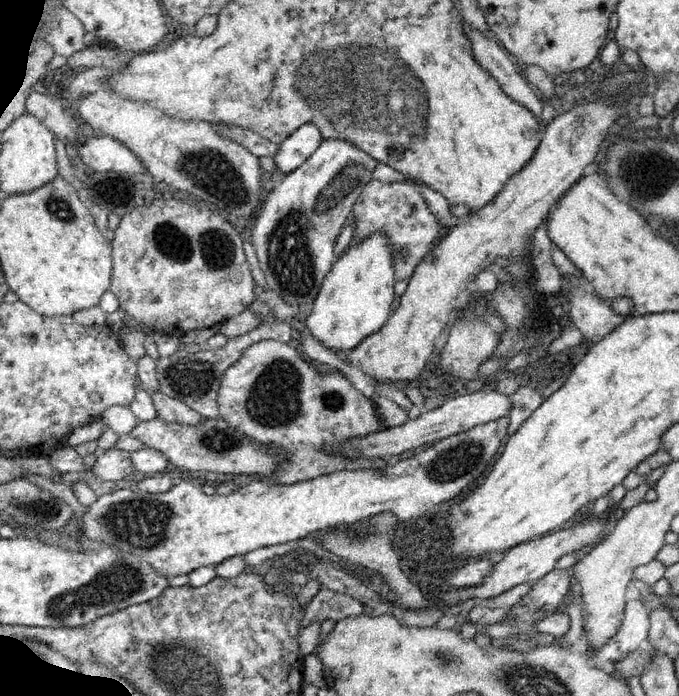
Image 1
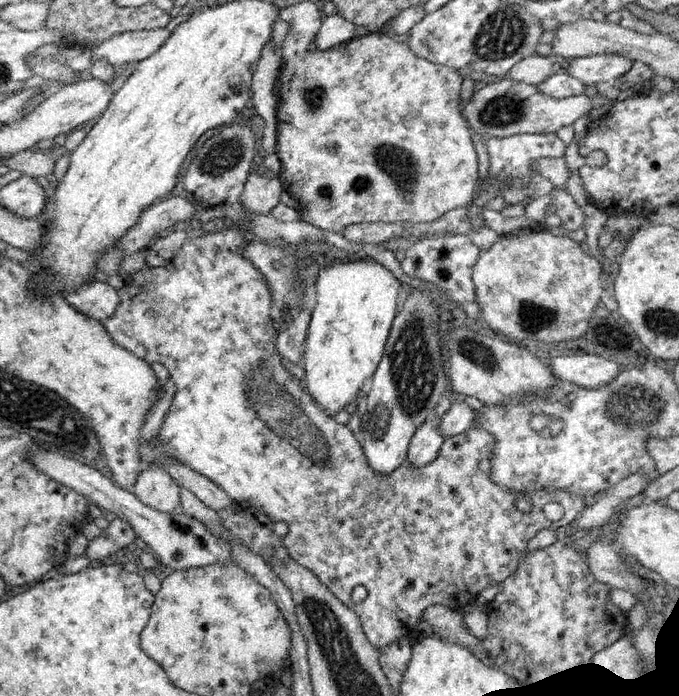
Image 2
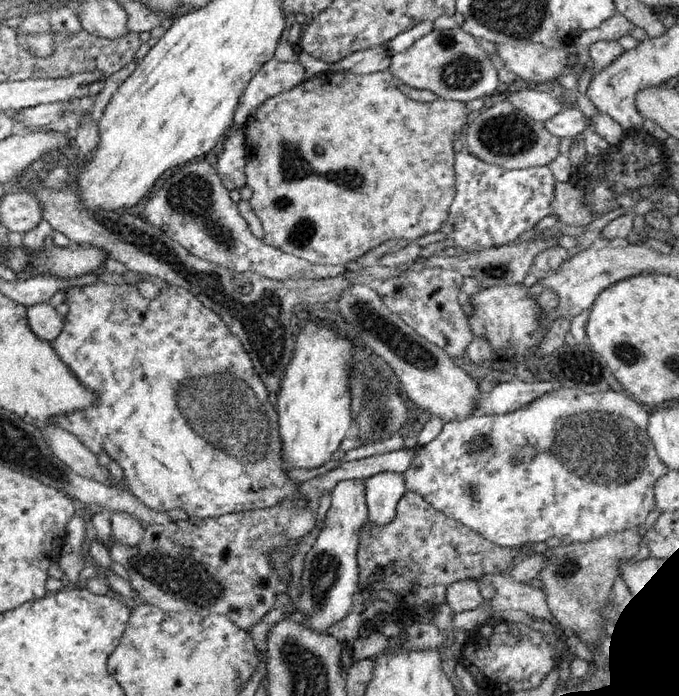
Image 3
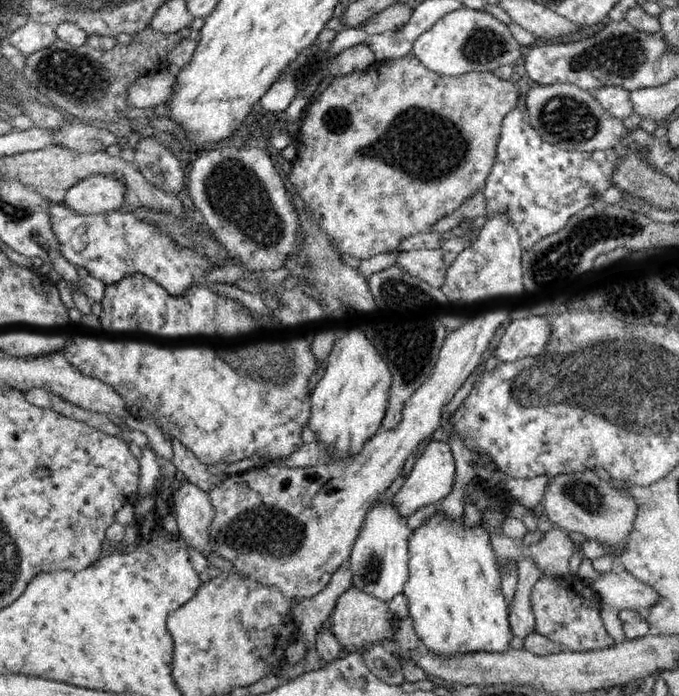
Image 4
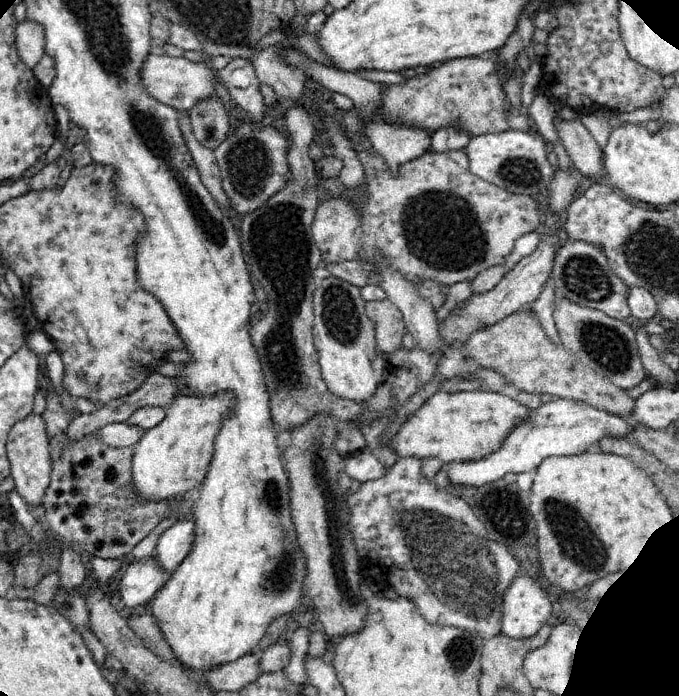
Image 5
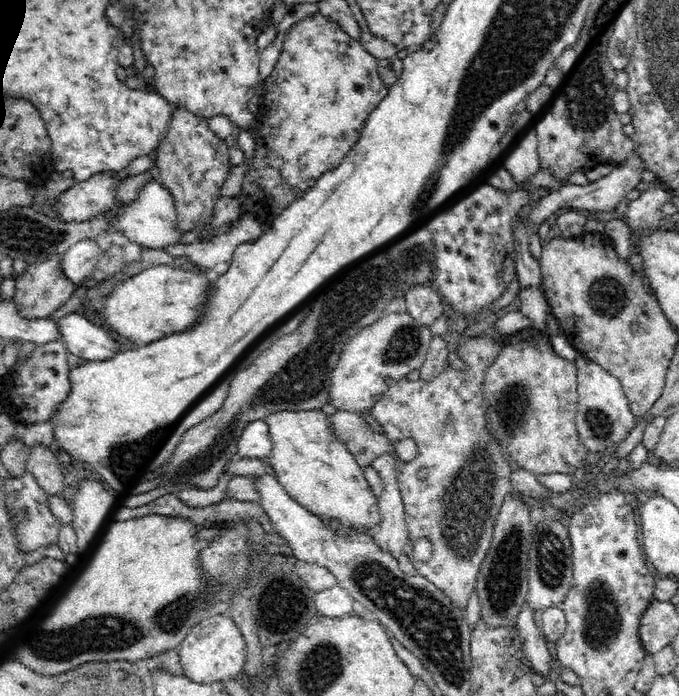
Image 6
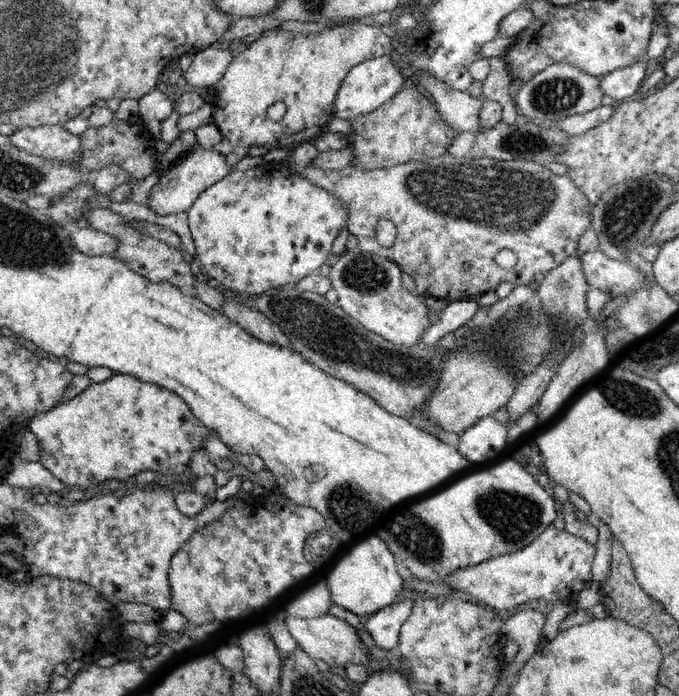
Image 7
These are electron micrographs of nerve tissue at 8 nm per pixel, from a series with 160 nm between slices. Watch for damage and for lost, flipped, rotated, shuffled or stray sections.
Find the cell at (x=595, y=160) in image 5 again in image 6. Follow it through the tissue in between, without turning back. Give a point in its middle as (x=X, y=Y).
(x=670, y=450)

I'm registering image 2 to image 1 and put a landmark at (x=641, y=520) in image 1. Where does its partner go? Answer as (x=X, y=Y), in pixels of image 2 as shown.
(x=34, y=121)

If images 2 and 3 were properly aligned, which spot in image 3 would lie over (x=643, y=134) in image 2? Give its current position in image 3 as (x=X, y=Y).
(x=618, y=166)

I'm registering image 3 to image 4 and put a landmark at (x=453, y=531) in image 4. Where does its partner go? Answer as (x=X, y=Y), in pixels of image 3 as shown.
(x=396, y=584)

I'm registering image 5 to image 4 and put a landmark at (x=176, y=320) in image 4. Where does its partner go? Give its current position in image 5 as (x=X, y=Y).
(x=143, y=216)

